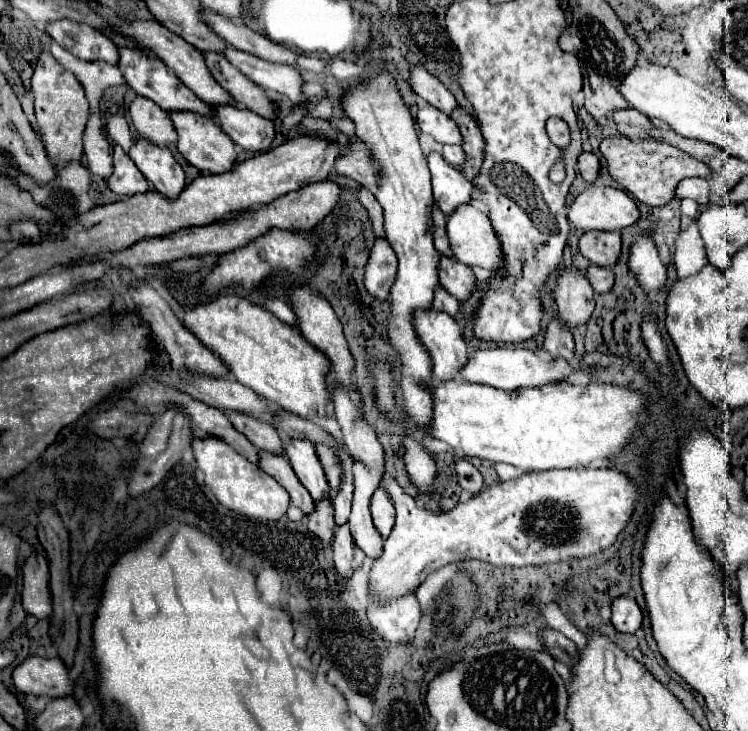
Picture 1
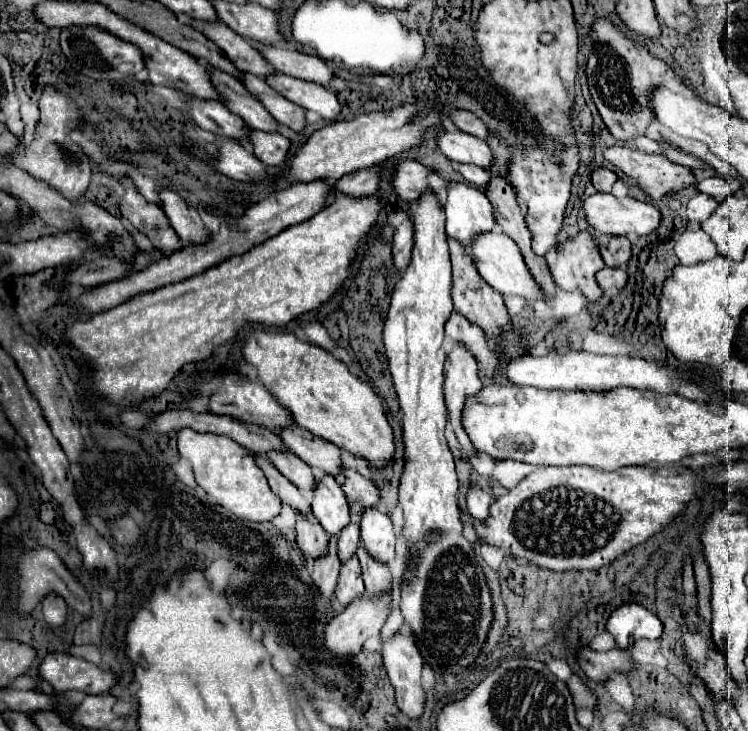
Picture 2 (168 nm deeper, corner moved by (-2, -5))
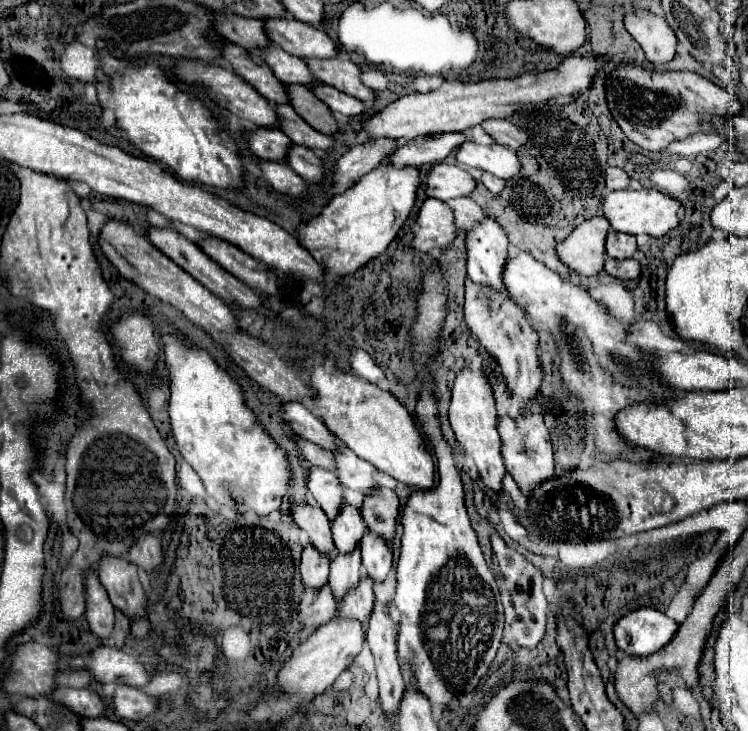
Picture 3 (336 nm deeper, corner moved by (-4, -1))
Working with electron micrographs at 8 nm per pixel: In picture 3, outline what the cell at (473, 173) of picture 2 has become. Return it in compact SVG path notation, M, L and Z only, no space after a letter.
M482 174L482 184L492 192L492 194L500 194L502 190L504 190L504 186L506 186L506 182L502 180L502 178L496 178L496 176L492 176L492 174Z

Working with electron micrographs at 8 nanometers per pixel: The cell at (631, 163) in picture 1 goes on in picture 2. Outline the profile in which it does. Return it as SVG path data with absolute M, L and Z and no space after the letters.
M610 146L604 152L604 158L610 164L614 164L616 168L620 168L628 178L632 178L638 184L638 188L646 194L648 200L664 200L670 194L678 194L680 190L684 190L684 188L688 188L688 186L692 186L696 182L694 172L690 168L678 166L678 164L670 162L666 156L662 156L662 154L644 154L644 152L626 148L626 146Z

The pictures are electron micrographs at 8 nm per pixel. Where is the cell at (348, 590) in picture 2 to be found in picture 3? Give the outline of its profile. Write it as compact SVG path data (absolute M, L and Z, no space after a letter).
M362 578L358 588L350 592L342 602L340 602L340 616L342 618L352 618L360 620L362 624L368 622L368 616L372 614L372 604L374 604L374 590L372 590L372 580Z

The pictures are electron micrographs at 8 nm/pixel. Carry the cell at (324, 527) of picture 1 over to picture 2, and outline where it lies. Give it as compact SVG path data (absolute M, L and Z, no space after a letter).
M330 536L326 556L320 556L318 560L312 560L312 580L326 598L332 596L332 592L336 588L336 582L338 582L340 560L338 560L336 542L338 542L338 536Z

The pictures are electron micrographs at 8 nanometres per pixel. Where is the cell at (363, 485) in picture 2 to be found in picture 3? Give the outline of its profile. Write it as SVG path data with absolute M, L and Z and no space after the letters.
M380 488L376 496L368 496L362 506L362 518L366 520L368 528L374 534L382 536L388 542L388 546L392 546L396 534L398 508L400 508L398 496L388 488Z

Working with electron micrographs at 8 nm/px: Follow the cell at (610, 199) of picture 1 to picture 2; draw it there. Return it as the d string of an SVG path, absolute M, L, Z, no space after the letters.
M596 192L584 200L588 224L602 234L650 234L660 224L660 212L650 202L634 198L614 198L612 194Z

